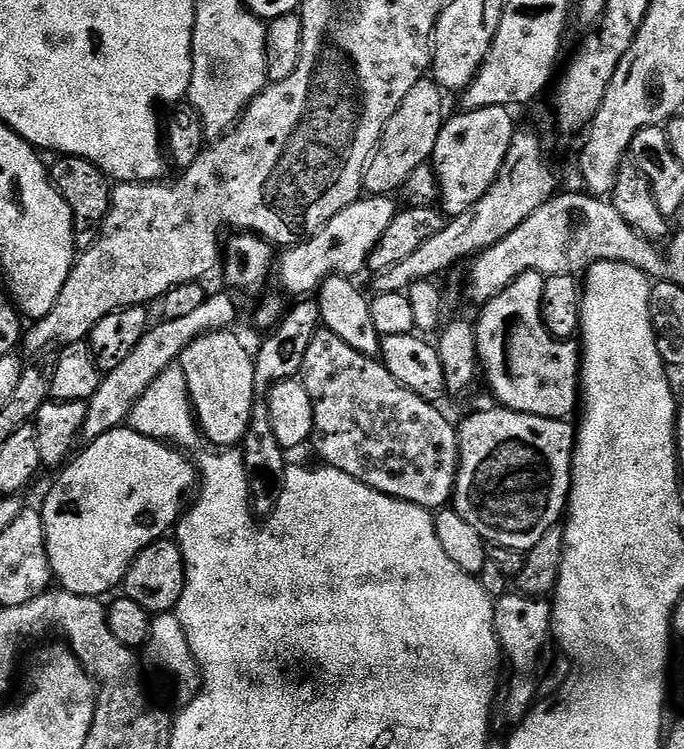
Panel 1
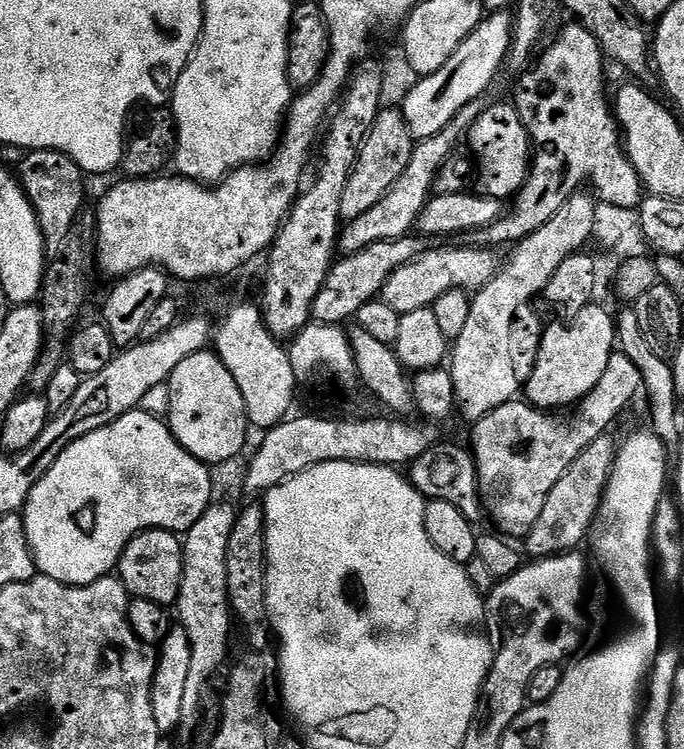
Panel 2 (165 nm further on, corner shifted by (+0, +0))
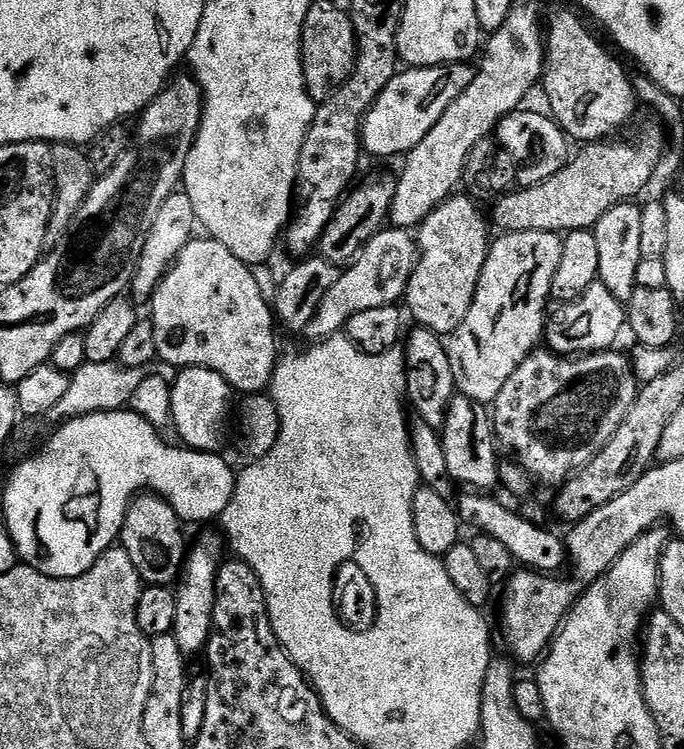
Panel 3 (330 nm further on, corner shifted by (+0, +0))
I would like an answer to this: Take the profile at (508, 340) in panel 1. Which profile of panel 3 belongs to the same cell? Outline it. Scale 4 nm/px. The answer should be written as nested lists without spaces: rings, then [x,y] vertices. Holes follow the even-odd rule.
[[[599,282],[592,284],[577,300],[561,303],[556,313],[547,317],[543,343],[547,351],[558,356],[582,356],[590,352],[606,352],[613,347],[616,335],[626,328],[626,308]]]

